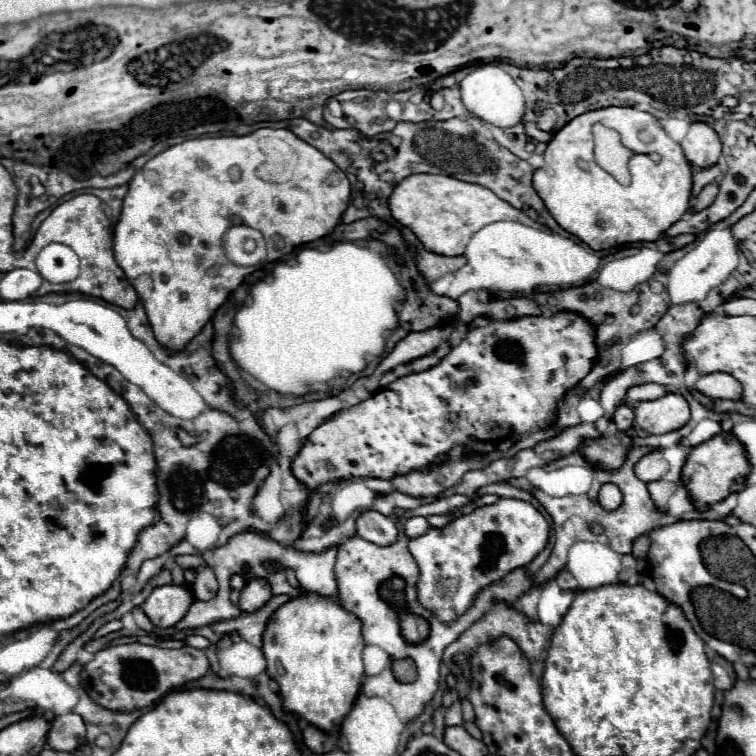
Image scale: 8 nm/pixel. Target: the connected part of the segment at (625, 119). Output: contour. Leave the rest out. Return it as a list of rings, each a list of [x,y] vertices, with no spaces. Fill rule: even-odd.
[[[606,107],[582,113],[570,123],[566,123],[550,139],[544,151],[546,169],[536,169],[532,177],[536,193],[544,201],[548,213],[558,221],[558,225],[568,233],[576,235],[578,239],[582,239],[594,251],[620,247],[624,243],[660,239],[660,235],[664,235],[668,227],[674,225],[688,211],[690,181],[692,181],[690,167],[686,169],[686,163],[674,167],[664,165],[664,161],[654,163],[650,157],[646,157],[648,153],[644,149],[642,151],[644,155],[634,155],[630,159],[632,183],[624,187],[616,183],[614,177],[610,177],[604,169],[598,169],[598,165],[594,163],[594,143],[592,143],[594,123],[602,123],[618,131],[624,147],[628,147],[632,153],[638,153],[638,143],[646,143],[646,135],[650,135],[652,141],[674,143],[654,115],[642,113],[634,107]]]

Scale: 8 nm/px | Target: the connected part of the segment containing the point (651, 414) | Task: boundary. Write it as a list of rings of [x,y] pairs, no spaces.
[[[666,393],[666,397],[636,403],[634,415],[642,431],[648,435],[662,435],[684,427],[690,419],[690,407],[682,395]]]

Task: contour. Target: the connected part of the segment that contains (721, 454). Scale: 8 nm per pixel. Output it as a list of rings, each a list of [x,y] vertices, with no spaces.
[[[722,433],[722,435],[712,437],[708,443],[702,443],[690,451],[686,465],[682,469],[682,483],[684,483],[686,491],[690,493],[694,507],[698,511],[706,511],[714,503],[724,501],[730,493],[742,491],[748,469],[750,469],[750,465],[746,461],[742,445],[738,445],[738,441],[728,439],[728,435]]]

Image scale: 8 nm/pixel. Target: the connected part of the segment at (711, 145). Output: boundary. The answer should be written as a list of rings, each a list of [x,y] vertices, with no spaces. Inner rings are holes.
[[[706,123],[690,125],[686,137],[682,139],[682,149],[690,165],[696,169],[708,169],[720,159],[720,139]]]

